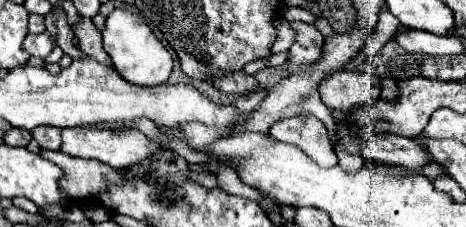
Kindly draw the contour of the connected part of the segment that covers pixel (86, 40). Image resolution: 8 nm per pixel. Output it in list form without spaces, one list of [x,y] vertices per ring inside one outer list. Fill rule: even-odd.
[[[81,17],[79,25],[75,27],[75,35],[77,35],[77,45],[81,47],[83,53],[87,53],[89,57],[93,57],[95,61],[99,61],[107,67],[113,65],[101,45],[101,31],[93,25],[93,21],[89,17]]]

